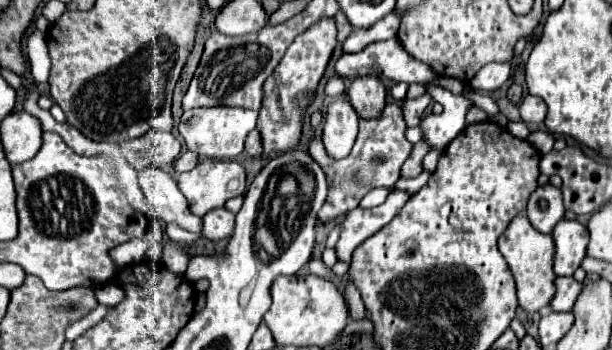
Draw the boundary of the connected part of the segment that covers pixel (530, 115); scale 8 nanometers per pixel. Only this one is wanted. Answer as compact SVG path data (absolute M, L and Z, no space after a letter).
M524 96L520 102L520 116L526 124L542 124L546 118L546 104L538 96Z

